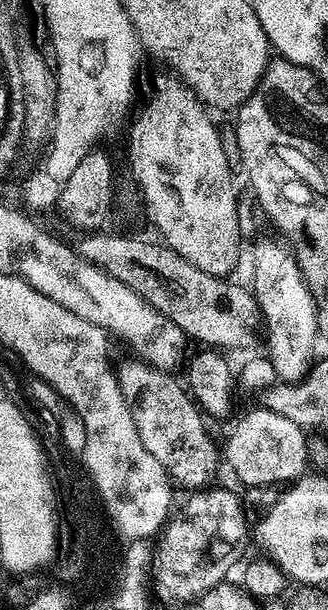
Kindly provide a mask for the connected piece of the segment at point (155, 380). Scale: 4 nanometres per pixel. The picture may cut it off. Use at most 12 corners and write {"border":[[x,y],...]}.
{"border":[[127,362],[120,391],[170,478],[208,484],[219,453],[188,390]]}

